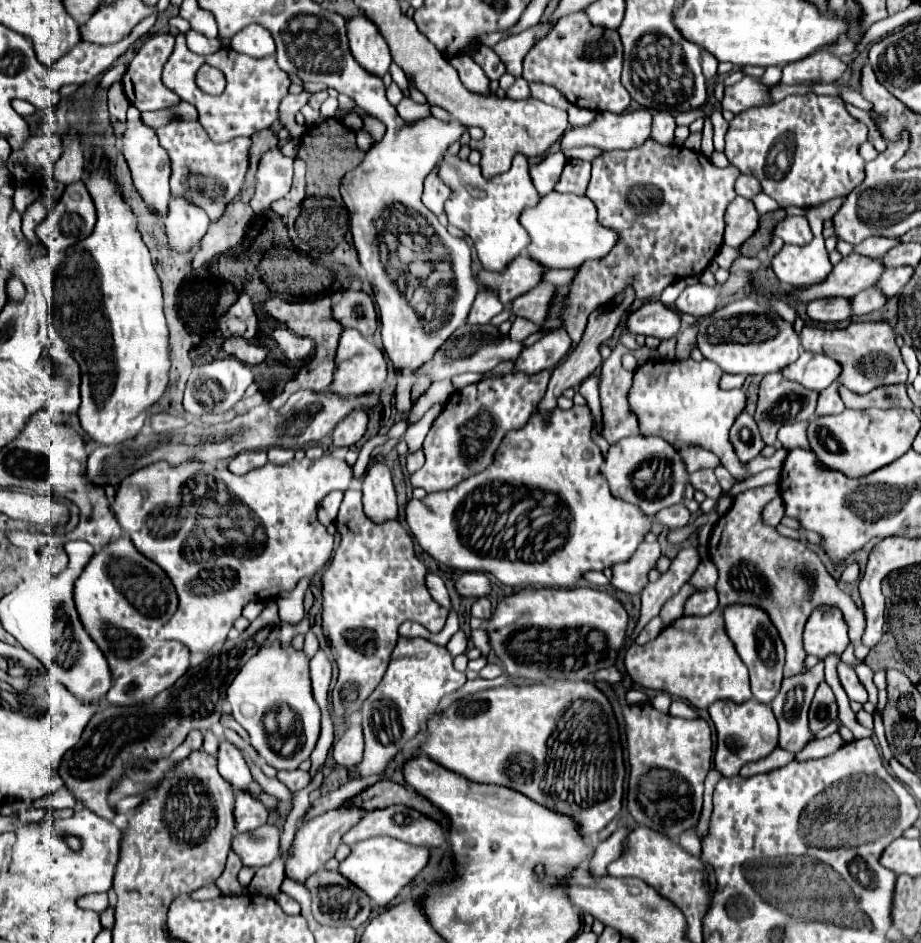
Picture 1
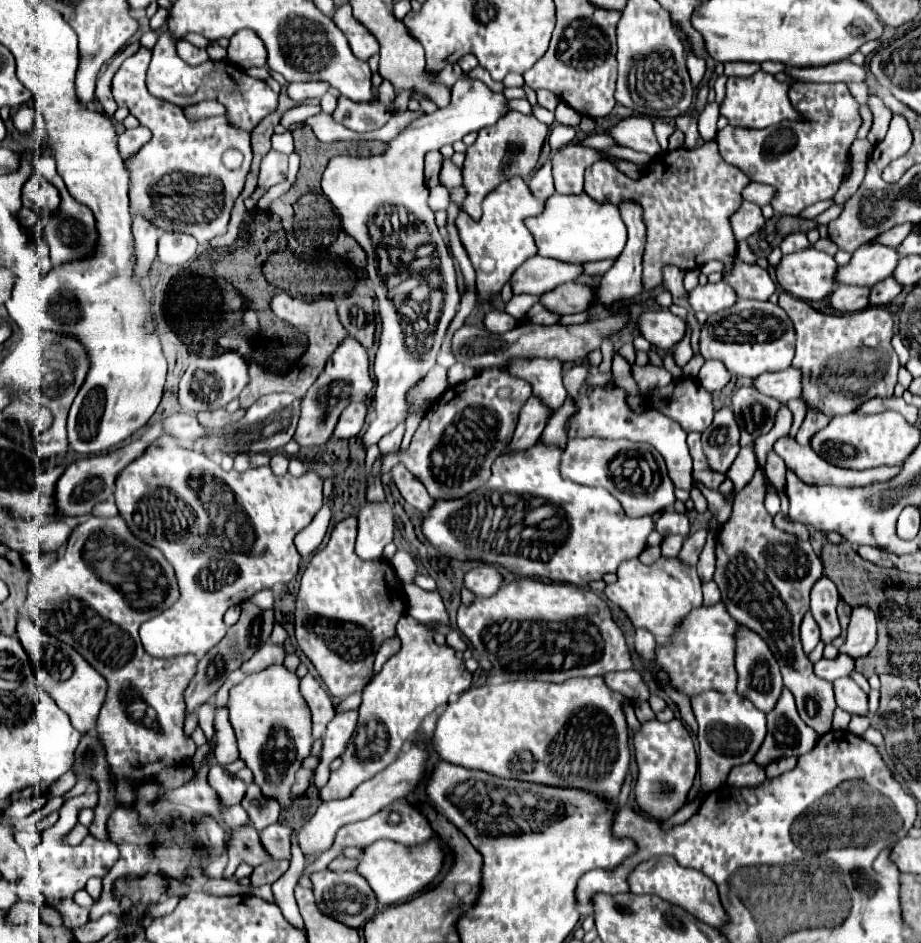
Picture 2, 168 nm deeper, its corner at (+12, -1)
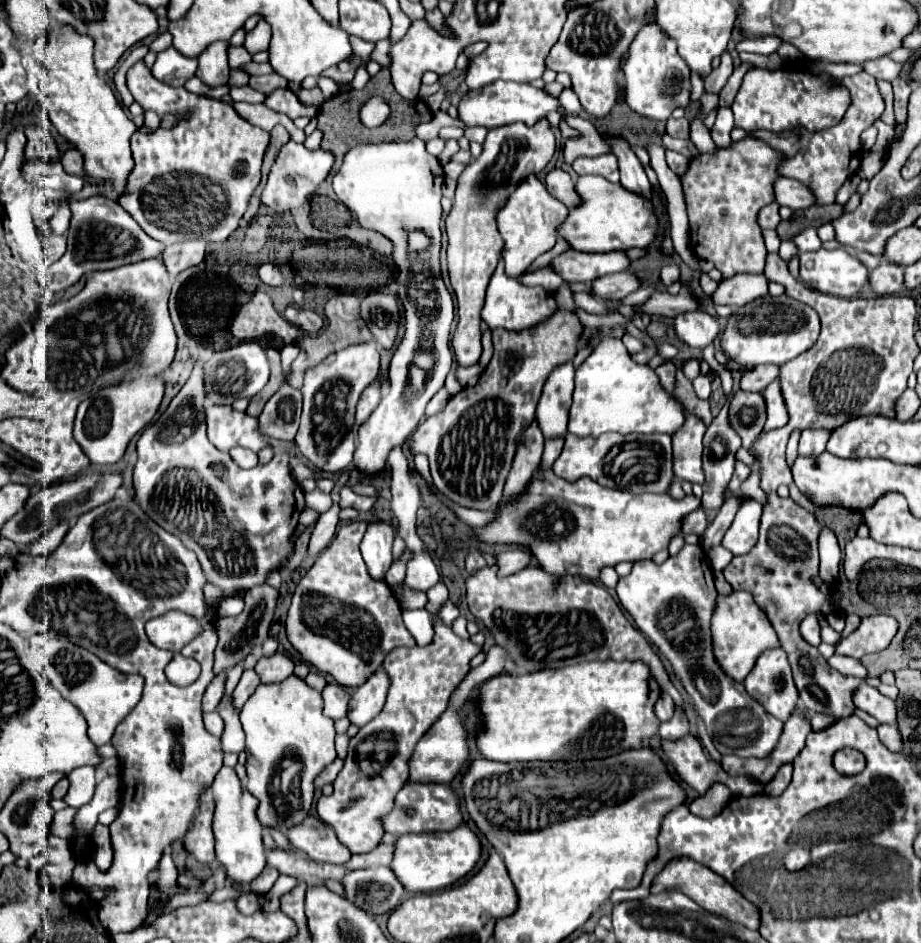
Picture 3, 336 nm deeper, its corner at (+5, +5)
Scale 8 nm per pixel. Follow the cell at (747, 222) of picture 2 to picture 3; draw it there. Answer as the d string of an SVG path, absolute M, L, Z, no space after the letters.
M769 203L765 205L765 209L761 209L761 213L757 215L757 223L761 225L761 229L775 229L779 219L779 205L777 203Z

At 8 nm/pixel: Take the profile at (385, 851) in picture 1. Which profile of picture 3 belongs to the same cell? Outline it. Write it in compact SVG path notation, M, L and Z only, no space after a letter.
M461 825L453 831L445 833L423 833L423 835L401 835L395 841L393 861L389 869L393 869L395 877L405 885L405 891L409 893L431 893L445 889L465 877L481 855L481 843L479 837L467 827Z

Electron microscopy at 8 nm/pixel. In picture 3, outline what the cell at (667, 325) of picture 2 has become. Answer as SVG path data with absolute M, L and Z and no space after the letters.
M703 311L681 313L681 317L673 319L673 329L679 341L697 349L713 343L713 339L719 335L717 319Z

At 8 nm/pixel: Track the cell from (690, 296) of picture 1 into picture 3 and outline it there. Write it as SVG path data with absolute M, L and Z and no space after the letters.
M741 273L729 279L719 281L719 287L711 295L715 305L729 305L729 307L743 307L753 299L767 293L767 277L763 273Z

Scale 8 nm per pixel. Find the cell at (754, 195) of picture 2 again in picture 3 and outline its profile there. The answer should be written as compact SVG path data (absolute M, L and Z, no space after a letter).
M777 177L777 181L773 183L773 195L779 205L785 205L793 211L807 209L813 205L811 191L803 183L787 177Z

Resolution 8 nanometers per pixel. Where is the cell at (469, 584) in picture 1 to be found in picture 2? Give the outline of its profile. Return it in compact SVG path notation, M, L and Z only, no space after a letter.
M484 563L484 565L468 571L464 577L464 583L470 591L474 591L476 597L490 597L504 583L504 575L500 573L500 569L496 565Z

